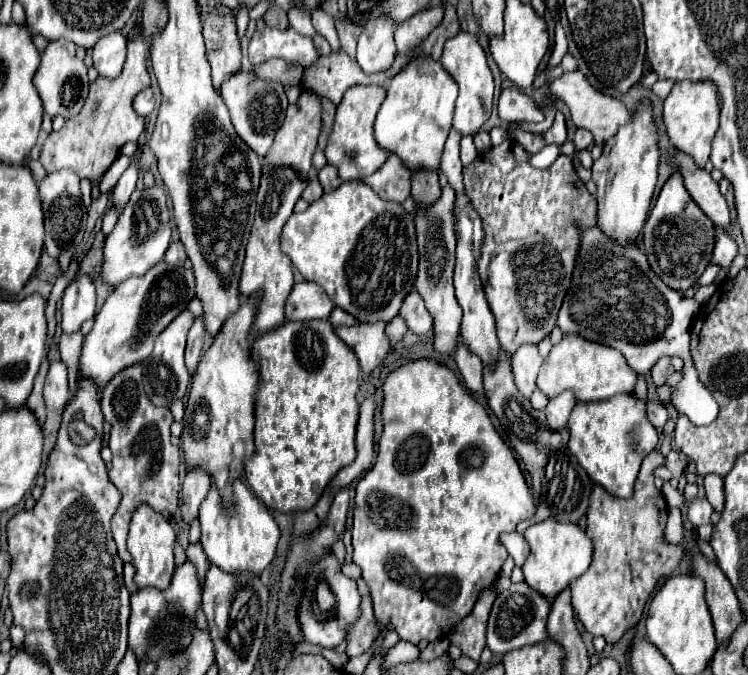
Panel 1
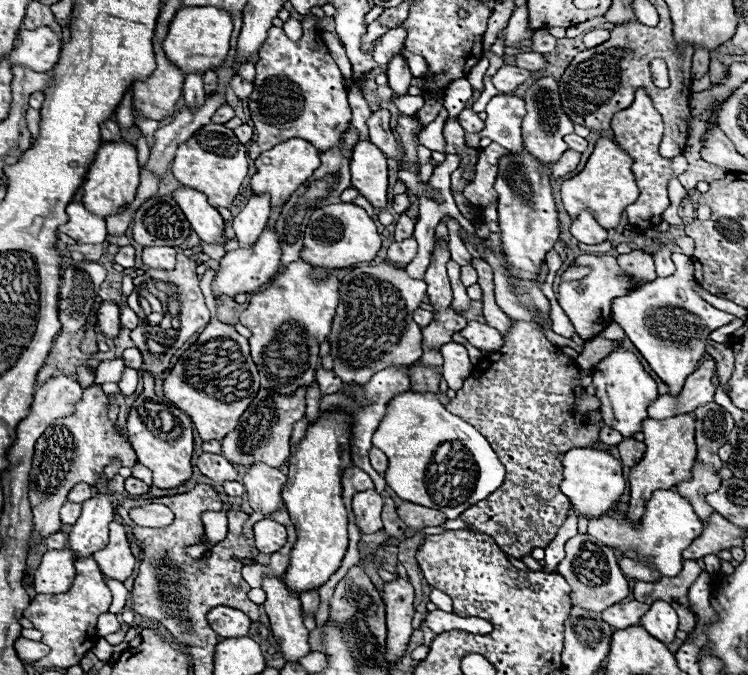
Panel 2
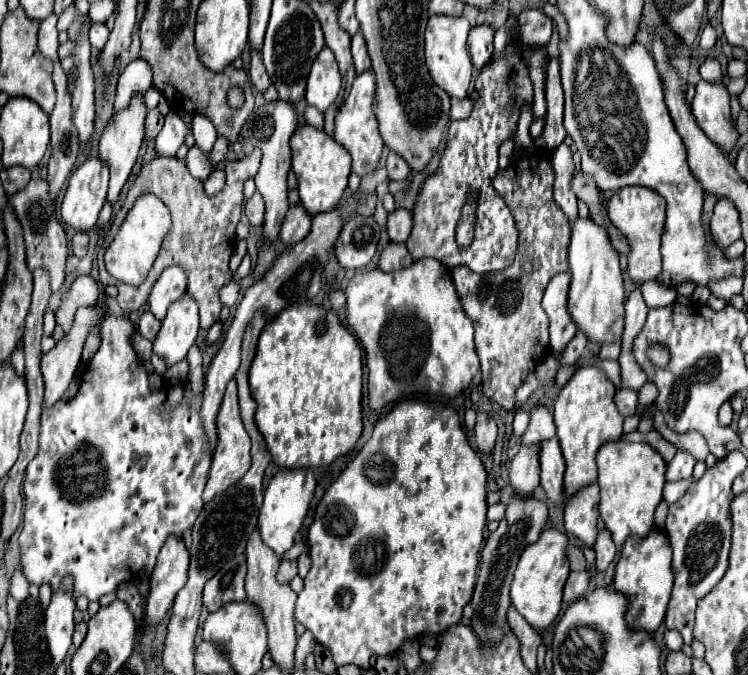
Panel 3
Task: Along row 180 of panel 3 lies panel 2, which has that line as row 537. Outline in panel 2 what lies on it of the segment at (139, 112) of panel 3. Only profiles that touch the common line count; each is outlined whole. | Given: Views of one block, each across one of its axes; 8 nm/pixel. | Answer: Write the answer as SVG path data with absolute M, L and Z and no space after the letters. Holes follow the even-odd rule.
M120 522L110 524L110 542L108 542L108 546L94 552L92 558L96 560L96 564L100 566L100 572L106 578L124 582L132 574L136 558L130 552L126 530Z

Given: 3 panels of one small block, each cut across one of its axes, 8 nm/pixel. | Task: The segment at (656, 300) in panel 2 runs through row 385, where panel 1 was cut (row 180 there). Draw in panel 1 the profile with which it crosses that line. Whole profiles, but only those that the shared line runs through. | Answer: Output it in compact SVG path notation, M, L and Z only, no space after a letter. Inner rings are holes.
M674 172L662 186L656 204L644 224L642 244L650 268L660 276L660 280L684 294L688 288L696 286L698 278L704 274L712 258L712 248L716 242L716 228L708 216L700 210L698 204L692 204L692 196L684 188L684 178L680 172Z

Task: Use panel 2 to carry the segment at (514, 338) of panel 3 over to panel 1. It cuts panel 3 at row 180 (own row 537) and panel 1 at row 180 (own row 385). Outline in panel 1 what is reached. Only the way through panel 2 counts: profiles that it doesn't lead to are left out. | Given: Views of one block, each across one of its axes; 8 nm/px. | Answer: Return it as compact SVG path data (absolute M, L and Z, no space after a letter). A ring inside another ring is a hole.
M514 140L480 154L480 158L464 168L464 190L472 206L480 212L484 228L484 244L480 258L480 278L486 300L496 318L498 340L504 352L514 354L522 344L538 344L556 326L556 314L572 278L572 264L578 250L576 222L584 228L596 224L596 200L578 178L572 160L560 156L550 168L538 170L530 164L526 150Z

